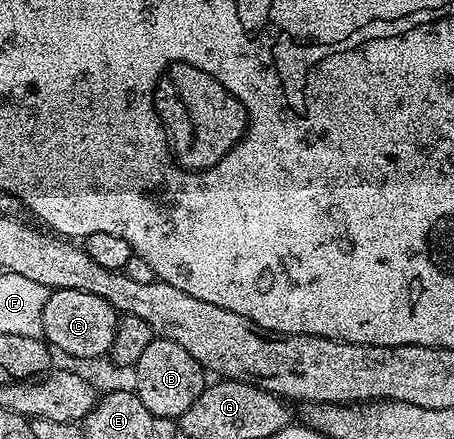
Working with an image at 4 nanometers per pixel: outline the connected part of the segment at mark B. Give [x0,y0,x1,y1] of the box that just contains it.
[133,337,205,421]

